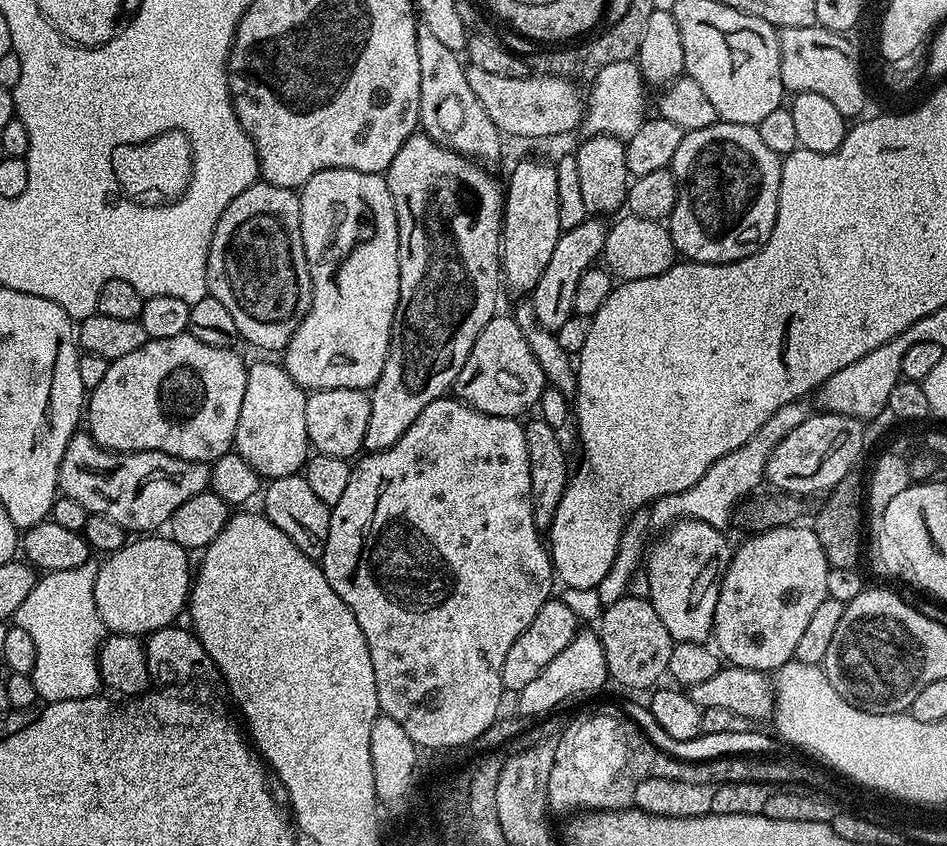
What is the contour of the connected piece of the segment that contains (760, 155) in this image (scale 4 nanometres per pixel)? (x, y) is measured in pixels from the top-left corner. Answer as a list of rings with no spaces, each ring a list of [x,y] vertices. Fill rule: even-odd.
[[[717,122],[702,130],[685,132],[670,165],[676,179],[676,201],[666,221],[677,253],[698,264],[729,264],[758,251],[770,238],[770,230],[774,230],[781,163],[781,157],[762,142],[759,127],[751,124]]]

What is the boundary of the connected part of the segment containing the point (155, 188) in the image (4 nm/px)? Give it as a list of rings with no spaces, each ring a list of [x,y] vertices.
[[[163,132],[152,140],[141,144],[123,144],[114,150],[112,169],[120,183],[120,191],[127,199],[135,200],[145,206],[155,206],[171,202],[184,195],[188,182],[192,178],[192,144],[183,132]]]

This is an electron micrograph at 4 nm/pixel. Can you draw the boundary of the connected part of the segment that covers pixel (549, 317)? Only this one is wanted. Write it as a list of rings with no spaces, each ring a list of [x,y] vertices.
[[[589,218],[578,226],[561,231],[558,246],[554,246],[554,254],[551,255],[546,270],[542,270],[542,278],[538,278],[538,282],[532,287],[530,303],[534,314],[541,326],[551,332],[556,333],[574,315],[574,290],[578,288],[582,274],[586,274],[586,270],[597,263],[598,257],[604,251],[609,230],[609,225],[604,223],[603,219]]]

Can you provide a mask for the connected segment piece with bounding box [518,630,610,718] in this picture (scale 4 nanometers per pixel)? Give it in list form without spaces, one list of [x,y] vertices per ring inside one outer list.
[[[580,630],[570,646],[566,646],[566,650],[562,650],[562,654],[558,654],[558,658],[554,658],[554,662],[550,662],[550,666],[546,666],[539,677],[534,678],[534,682],[530,682],[530,686],[518,694],[520,708],[526,715],[536,716],[532,718],[540,718],[559,709],[556,708],[559,704],[564,704],[575,696],[588,696],[591,692],[598,691],[609,680],[606,654],[602,650],[599,635],[595,631]]]

